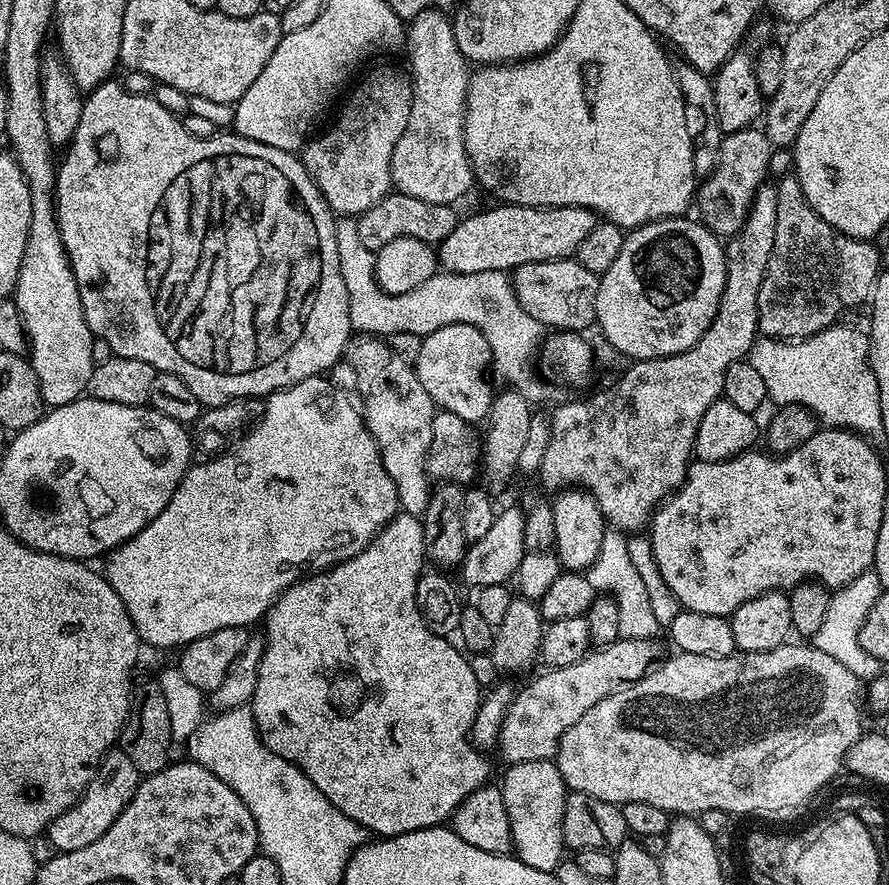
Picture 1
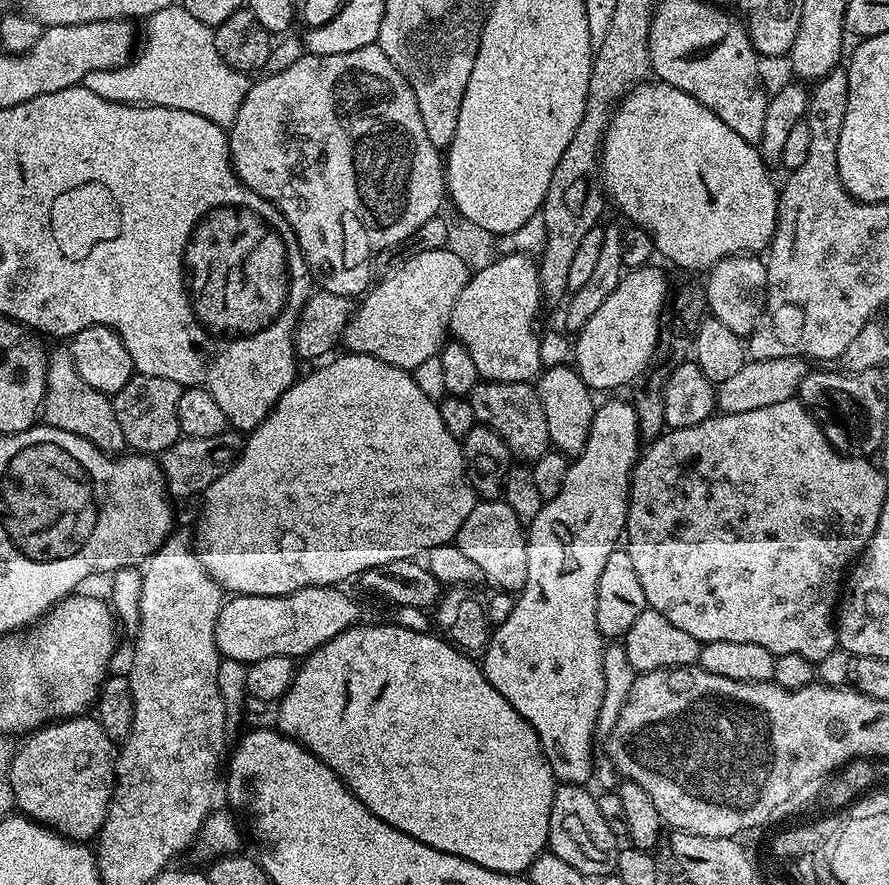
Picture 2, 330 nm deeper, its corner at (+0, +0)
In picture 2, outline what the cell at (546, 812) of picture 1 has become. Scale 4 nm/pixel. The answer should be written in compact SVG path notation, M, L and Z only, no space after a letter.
M627 399L608 400L605 404L601 403L592 419L590 438L586 442L586 446L581 450L580 455L568 465L562 490L558 490L558 494L552 500L546 500L540 513L527 525L526 582L516 596L516 605L514 610L510 610L510 618L506 618L506 622L499 624L491 633L488 647L482 653L485 678L492 683L494 690L498 690L498 694L502 694L502 698L506 698L506 702L510 702L510 706L514 706L514 710L518 710L518 714L522 714L522 718L526 718L526 722L530 722L530 726L534 726L544 751L544 757L550 762L552 773L556 775L557 781L562 784L587 785L594 776L592 743L598 739L596 723L598 722L598 714L602 710L602 694L606 690L606 678L602 674L606 637L598 630L598 578L602 578L602 570L606 566L606 561L610 559L610 554L618 547L625 535L628 526L628 497L632 470L636 467L636 461L641 452L640 427L636 411L633 410L631 403Z

